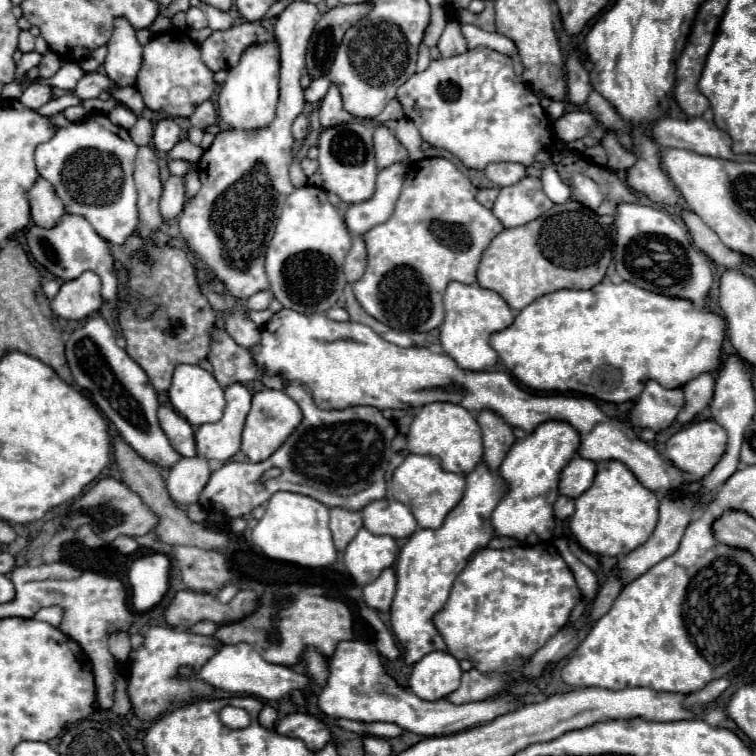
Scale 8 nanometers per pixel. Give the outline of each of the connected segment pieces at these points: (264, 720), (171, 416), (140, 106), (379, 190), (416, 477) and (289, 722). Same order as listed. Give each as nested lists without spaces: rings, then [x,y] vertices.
[[[266,705],[262,711],[260,711],[260,723],[264,725],[264,727],[274,727],[274,723],[278,721],[278,711],[274,709],[274,707],[270,707],[270,705]]]
[[[162,405],[158,409],[158,421],[160,421],[162,431],[170,439],[172,447],[180,455],[184,455],[184,457],[194,457],[196,455],[194,431],[192,431],[192,427],[186,419],[180,419],[180,415],[174,409]]]
[[[135,87],[120,88],[117,90],[109,90],[110,95],[120,103],[127,105],[136,115],[140,115],[145,108],[143,99]]]
[[[394,163],[386,169],[380,169],[376,179],[376,193],[372,195],[372,199],[348,207],[346,225],[352,235],[364,235],[370,227],[384,223],[392,215],[406,169],[408,167],[404,163]]]
[[[412,453],[394,471],[392,481],[390,481],[394,499],[404,503],[406,507],[410,507],[416,523],[424,529],[438,529],[444,523],[446,515],[458,505],[458,499],[462,499],[464,485],[466,485],[464,475],[444,471],[442,465],[438,463],[438,457],[412,455]]]
[[[306,713],[286,715],[276,723],[276,731],[284,737],[302,740],[308,749],[314,752],[322,749],[331,740],[328,726],[322,720]]]

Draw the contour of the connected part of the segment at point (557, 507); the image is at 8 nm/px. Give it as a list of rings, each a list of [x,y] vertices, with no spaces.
[[[560,495],[554,503],[554,515],[558,519],[568,519],[572,513],[574,513],[574,499]]]

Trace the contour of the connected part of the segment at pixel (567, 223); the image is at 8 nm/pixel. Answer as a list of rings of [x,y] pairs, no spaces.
[[[578,201],[554,205],[538,219],[504,229],[482,255],[478,285],[498,291],[506,303],[520,311],[534,299],[560,289],[590,289],[598,285],[612,259],[610,227]]]

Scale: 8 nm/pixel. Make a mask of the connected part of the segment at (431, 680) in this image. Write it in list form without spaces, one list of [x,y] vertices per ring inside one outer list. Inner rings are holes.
[[[432,651],[414,665],[408,687],[420,699],[438,701],[458,689],[460,677],[462,669],[454,655],[448,651]]]

